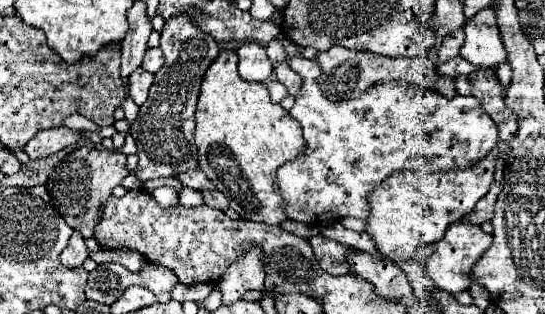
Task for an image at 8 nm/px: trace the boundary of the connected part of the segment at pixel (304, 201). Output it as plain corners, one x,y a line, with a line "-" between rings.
285,35
277,37
285,49
285,61
287,65
301,75
303,85
301,91
295,95
297,101
293,105
293,109
289,111
289,115
293,119
297,119
303,127
303,139
305,139
305,151
301,155
297,155
297,159
291,159
289,163
285,163
281,169
277,169
277,181
279,181
279,193
283,197
283,211
289,219
293,221
301,221
301,223
313,223
313,221
337,221
343,217
359,217
359,219
367,219
369,217
369,195
373,193
373,189
385,179
389,177
393,171
401,171
401,169
411,169
411,171
421,171
421,173
433,173
433,171
447,171
453,167
469,167
475,161
479,161
481,157
485,157
495,145
497,145
497,127
491,121
491,117
483,111
481,103
477,97
463,97
457,95
453,99
437,95
437,91
429,91
429,89
419,89
413,83
375,83
373,87
369,87
369,91
363,91
359,97
355,99
347,99
347,101
329,101
321,89
319,89
319,75
321,75
321,67
317,65
315,59
305,59
301,55
301,47
297,47
291,39
285,39

